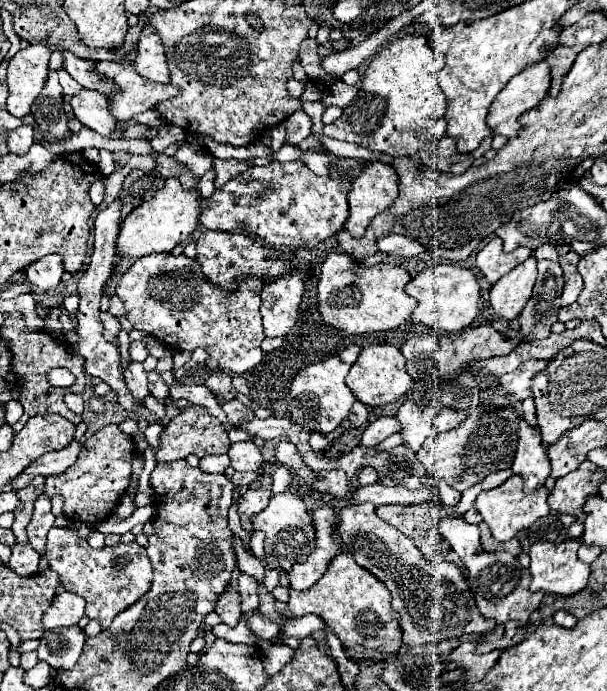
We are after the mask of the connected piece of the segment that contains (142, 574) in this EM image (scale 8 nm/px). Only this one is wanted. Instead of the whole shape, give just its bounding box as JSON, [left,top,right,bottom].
[46,527,152,629]

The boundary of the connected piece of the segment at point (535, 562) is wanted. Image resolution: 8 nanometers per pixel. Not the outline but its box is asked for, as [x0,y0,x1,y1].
[530,539,590,595]

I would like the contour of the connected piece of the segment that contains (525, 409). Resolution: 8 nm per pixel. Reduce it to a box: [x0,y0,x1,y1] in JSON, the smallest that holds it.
[522,395,536,425]

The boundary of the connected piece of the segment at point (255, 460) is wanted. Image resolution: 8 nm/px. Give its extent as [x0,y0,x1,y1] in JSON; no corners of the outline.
[228,441,264,473]

